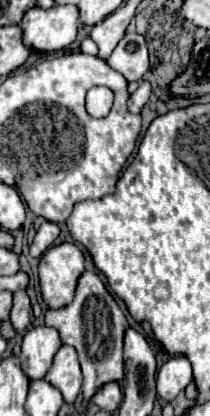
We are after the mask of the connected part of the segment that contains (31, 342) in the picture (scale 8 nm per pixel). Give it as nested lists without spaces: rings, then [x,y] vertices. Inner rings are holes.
[[[33,327],[23,337],[21,349],[21,369],[23,373],[35,381],[43,379],[53,363],[57,349],[61,347],[59,333],[51,327]]]

